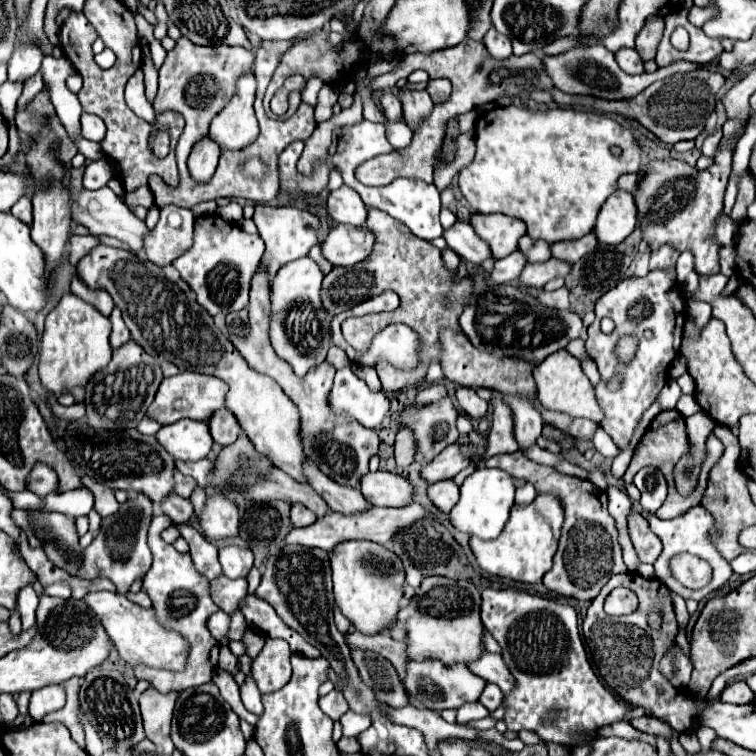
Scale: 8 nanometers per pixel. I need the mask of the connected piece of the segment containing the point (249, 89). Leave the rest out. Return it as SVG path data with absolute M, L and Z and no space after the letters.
M250 70L238 80L236 94L210 124L210 136L220 144L222 150L240 150L258 136L258 122L252 108L254 94L256 78Z

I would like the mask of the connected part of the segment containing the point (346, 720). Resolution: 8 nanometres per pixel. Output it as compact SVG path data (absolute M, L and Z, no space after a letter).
M348 710L342 718L340 718L340 724L342 724L342 734L344 736L358 736L360 732L364 732L372 720L368 714L354 714L352 710Z

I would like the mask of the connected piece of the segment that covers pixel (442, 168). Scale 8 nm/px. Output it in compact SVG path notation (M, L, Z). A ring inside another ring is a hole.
M436 162L436 170L434 170L434 186L438 190L444 190L446 186L450 186L452 178L458 174L458 170L452 164L444 164L444 162Z

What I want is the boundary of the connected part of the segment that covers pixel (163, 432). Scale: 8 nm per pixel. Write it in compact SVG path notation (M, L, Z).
M178 420L170 426L162 426L156 434L158 442L178 460L202 460L212 450L212 434L208 422Z

